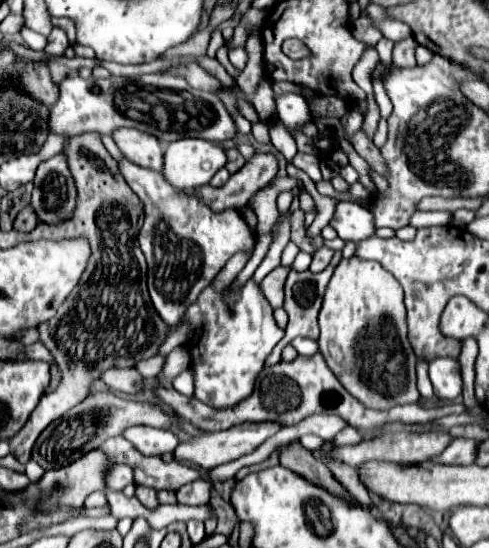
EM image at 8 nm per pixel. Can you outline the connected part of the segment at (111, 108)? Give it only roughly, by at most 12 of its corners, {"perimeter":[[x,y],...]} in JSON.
{"perimeter":[[160,74],[60,82],[52,134],[232,140],[224,104]]}

